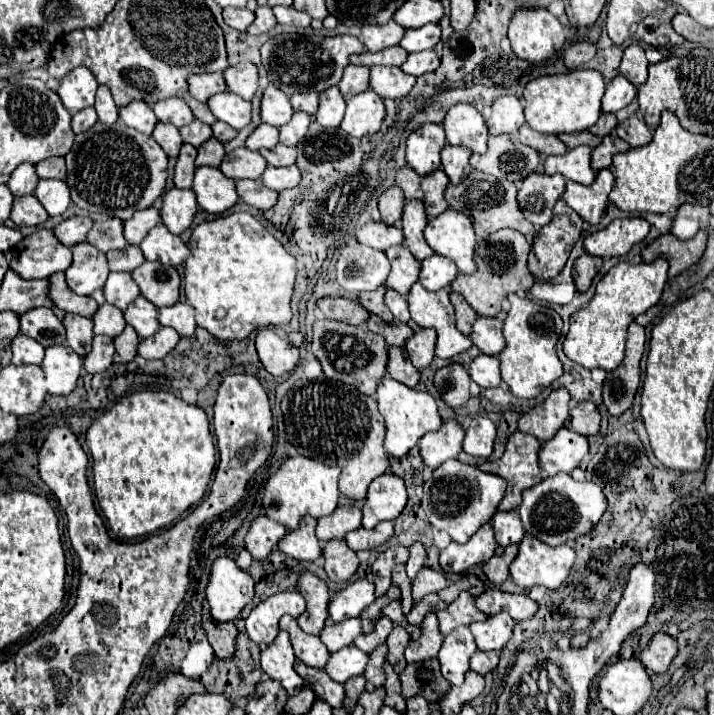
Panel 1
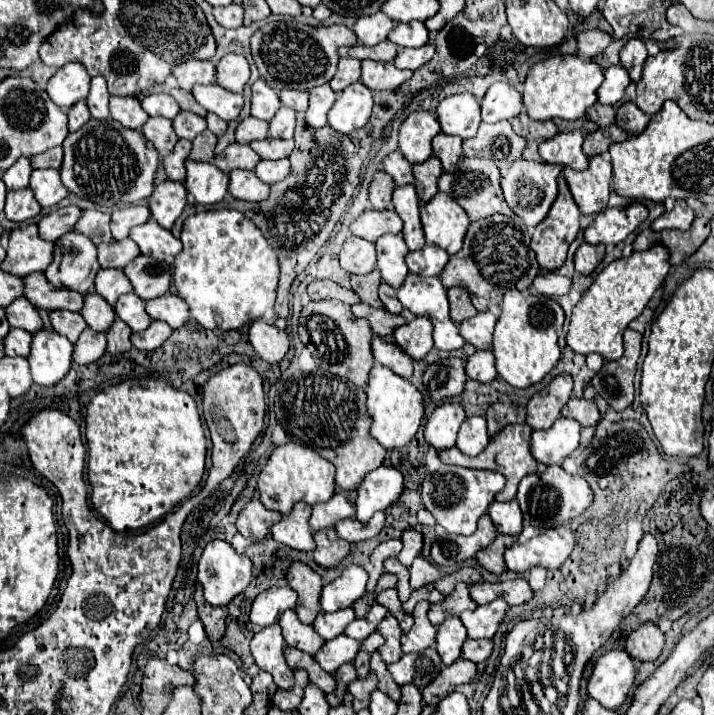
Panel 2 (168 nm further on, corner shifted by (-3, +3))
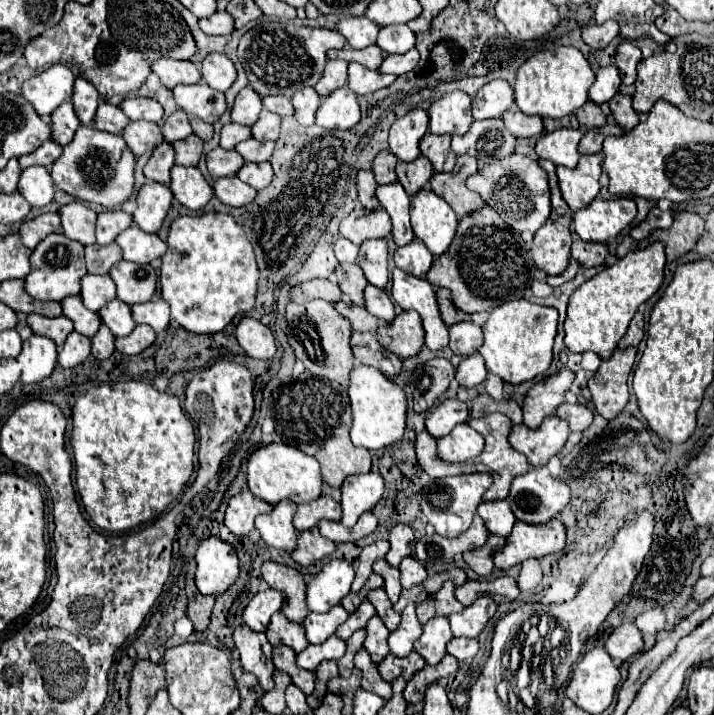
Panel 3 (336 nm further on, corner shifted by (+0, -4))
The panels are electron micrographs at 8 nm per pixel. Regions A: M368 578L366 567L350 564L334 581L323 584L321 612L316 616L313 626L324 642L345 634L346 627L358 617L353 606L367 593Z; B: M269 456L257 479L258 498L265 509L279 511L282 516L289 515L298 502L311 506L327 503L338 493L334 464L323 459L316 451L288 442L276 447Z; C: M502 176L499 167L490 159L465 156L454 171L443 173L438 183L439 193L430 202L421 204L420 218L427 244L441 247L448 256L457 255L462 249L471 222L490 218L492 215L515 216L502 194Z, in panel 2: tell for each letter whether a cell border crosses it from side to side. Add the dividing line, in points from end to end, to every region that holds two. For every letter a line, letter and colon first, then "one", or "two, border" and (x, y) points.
A: two, border (352, 607), (347, 606), (333, 612), (321, 610)
B: one
C: two, border (439, 192), (447, 194), (471, 221)

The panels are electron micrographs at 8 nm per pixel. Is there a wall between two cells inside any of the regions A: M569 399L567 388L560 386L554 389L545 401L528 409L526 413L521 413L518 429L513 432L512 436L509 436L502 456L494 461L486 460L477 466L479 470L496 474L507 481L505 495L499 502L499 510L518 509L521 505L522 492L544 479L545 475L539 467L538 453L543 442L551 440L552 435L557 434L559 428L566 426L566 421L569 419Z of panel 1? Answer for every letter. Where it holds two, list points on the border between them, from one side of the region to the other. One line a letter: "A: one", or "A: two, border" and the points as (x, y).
A: two, border (518, 429), (534, 435), (541, 443)

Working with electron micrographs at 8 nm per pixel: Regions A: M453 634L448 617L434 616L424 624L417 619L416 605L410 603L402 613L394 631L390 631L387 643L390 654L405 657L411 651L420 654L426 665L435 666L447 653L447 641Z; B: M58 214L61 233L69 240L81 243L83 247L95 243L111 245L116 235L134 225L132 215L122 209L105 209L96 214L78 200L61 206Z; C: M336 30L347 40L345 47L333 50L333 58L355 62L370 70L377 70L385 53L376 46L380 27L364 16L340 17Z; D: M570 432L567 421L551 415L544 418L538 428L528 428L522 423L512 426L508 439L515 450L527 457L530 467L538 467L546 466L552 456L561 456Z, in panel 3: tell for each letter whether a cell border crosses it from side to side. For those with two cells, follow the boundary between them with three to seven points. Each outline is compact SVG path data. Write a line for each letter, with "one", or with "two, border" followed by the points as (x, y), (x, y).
A: two, border (422, 624), (422, 632), (413, 644), (414, 650)
B: two, border (97, 214), (94, 227), (96, 242)
C: two, border (347, 44), (356, 49), (374, 44)
D: one

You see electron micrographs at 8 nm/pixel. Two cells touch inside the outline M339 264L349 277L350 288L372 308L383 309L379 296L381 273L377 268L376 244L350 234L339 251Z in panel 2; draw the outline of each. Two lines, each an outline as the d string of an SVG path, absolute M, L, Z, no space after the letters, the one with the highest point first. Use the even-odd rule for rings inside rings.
M350 234L339 251L339 260L348 277L368 275L377 268L376 244Z
M375 268L368 275L353 275L349 277L349 285L364 303L370 305L372 308L384 308L384 304L382 304L379 296L381 273L378 268Z

